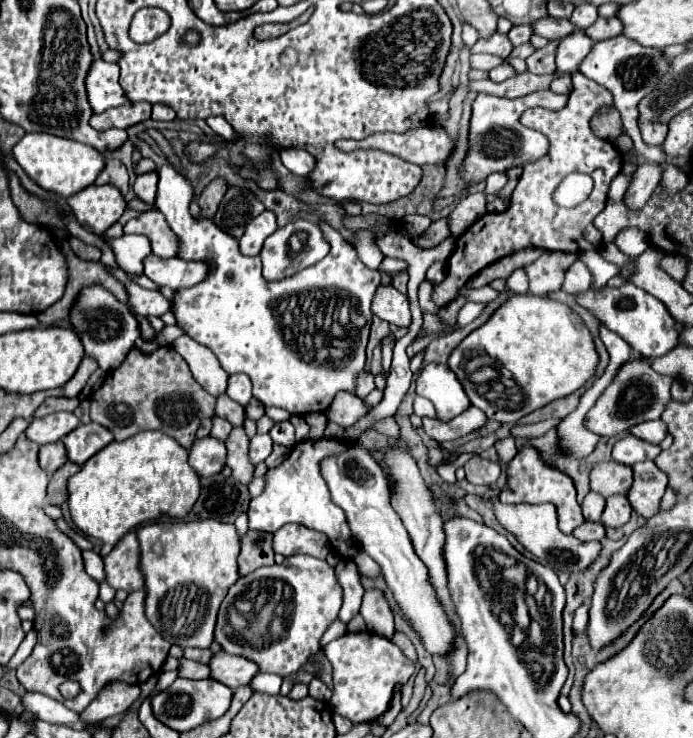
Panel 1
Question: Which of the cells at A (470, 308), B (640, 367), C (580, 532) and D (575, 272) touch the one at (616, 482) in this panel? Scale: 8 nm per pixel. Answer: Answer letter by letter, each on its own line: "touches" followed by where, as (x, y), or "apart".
A: apart
B: apart
C: apart
D: apart

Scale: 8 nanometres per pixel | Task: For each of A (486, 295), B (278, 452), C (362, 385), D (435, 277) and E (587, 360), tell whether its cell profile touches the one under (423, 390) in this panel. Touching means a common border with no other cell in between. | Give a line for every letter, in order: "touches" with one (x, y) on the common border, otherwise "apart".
A: apart
B: apart
C: apart
D: apart
E: touches (459, 382)

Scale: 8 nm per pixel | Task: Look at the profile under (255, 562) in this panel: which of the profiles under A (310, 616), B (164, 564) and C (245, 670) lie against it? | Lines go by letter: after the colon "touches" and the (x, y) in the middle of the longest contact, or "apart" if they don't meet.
A: touches (257, 569)
B: touches (237, 566)
C: apart

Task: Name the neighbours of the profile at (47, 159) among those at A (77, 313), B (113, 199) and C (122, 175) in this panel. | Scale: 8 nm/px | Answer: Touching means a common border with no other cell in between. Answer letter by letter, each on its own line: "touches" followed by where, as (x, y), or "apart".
A: apart
B: touches (80, 190)
C: touches (101, 171)

